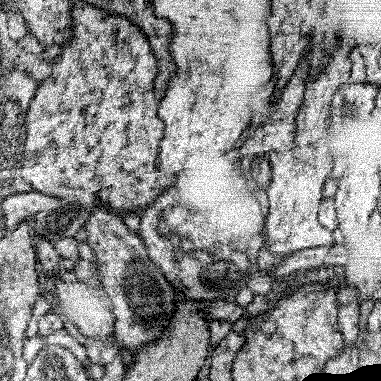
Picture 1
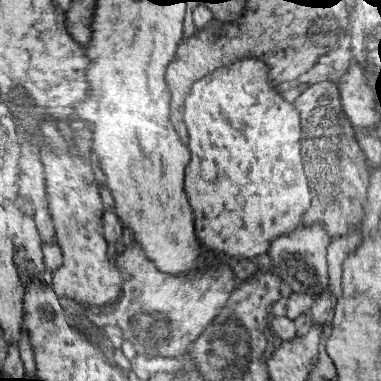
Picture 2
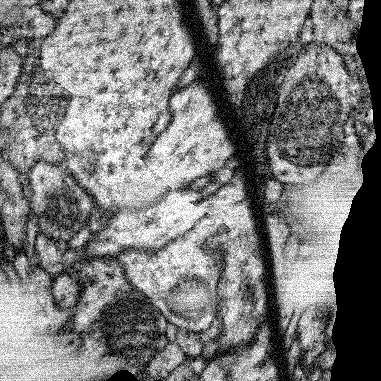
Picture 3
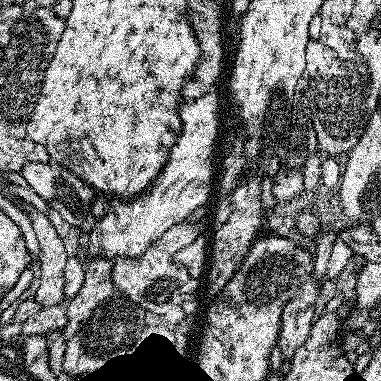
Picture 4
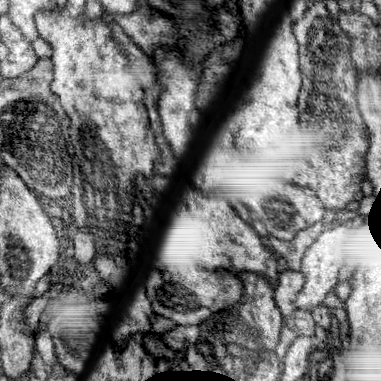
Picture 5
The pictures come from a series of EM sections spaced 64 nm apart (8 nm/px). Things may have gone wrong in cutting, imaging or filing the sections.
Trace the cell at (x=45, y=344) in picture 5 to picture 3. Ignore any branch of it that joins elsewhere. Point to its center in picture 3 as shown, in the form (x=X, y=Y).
(x=292, y=245)

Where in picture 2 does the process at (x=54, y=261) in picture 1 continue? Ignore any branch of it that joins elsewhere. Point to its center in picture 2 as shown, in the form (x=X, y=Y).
(x=321, y=312)

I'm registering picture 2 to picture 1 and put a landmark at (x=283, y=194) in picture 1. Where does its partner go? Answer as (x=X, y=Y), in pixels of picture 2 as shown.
(x=88, y=244)

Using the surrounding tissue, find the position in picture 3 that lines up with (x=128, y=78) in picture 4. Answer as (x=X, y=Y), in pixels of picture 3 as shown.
(x=134, y=72)

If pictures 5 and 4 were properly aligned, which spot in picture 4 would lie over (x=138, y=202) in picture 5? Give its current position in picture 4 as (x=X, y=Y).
(x=235, y=158)

